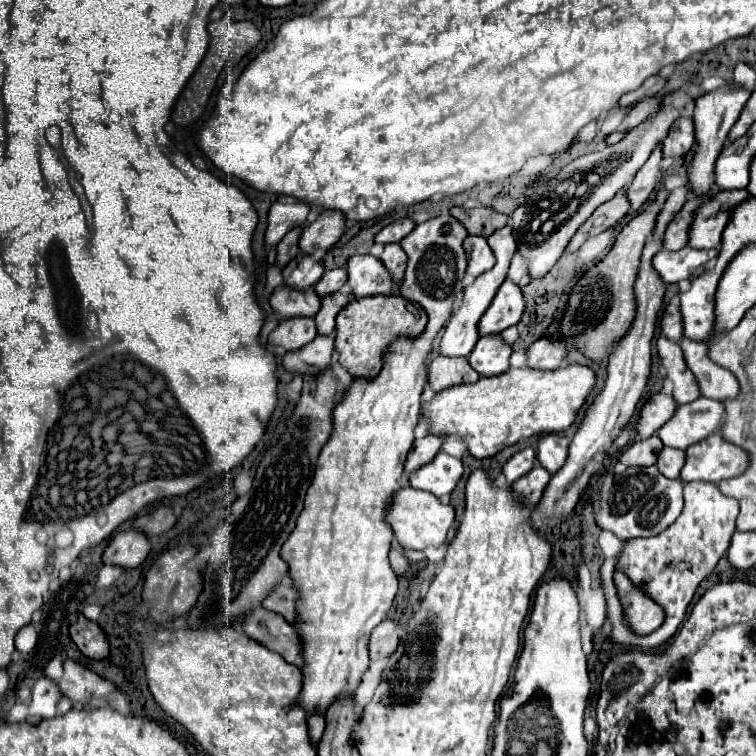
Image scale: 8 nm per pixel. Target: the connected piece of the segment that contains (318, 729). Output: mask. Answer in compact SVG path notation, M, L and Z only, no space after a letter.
M310 714L308 716L308 736L310 736L310 742L312 746L318 746L320 738L322 738L322 732L324 732L324 716L322 714Z

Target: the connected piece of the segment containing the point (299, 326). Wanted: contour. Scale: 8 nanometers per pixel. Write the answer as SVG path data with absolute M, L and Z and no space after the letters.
M290 318L282 320L276 330L268 336L270 346L282 346L288 352L294 352L298 348L304 348L308 342L316 338L316 326L314 320L308 318Z

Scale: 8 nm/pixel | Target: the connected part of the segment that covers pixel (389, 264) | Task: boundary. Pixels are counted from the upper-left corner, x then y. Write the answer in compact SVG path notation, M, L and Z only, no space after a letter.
M388 244L388 246L384 246L384 252L382 252L380 260L388 268L388 272L392 272L392 280L402 280L408 256L400 248L400 244Z

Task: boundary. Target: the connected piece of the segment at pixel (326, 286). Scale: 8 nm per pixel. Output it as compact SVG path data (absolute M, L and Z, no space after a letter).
M344 268L328 270L328 272L324 272L324 276L320 278L320 282L314 286L314 290L316 290L316 294L318 294L320 298L324 298L324 296L328 296L328 294L338 292L338 290L346 284L346 280L348 280L348 274L346 274Z

